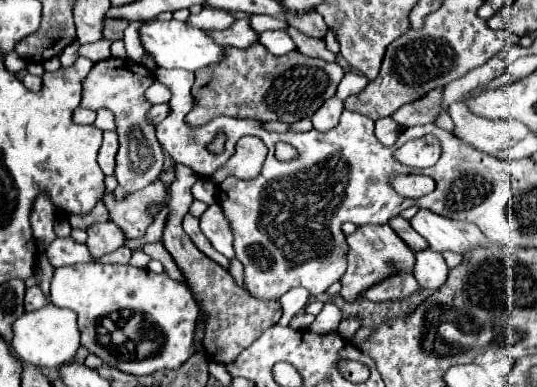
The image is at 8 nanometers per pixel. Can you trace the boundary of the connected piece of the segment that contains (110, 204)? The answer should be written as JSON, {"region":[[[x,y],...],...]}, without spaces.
{"region":[[[158,180],[144,190],[124,196],[124,200],[116,200],[114,192],[104,194],[104,204],[112,216],[112,222],[116,222],[128,238],[142,238],[146,234],[146,228],[152,224],[146,204],[162,200],[166,200],[166,188],[160,186]]]}

